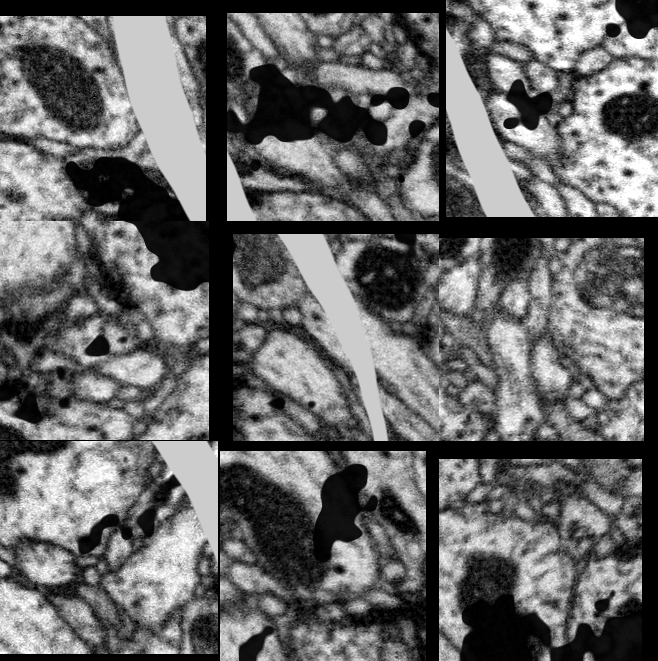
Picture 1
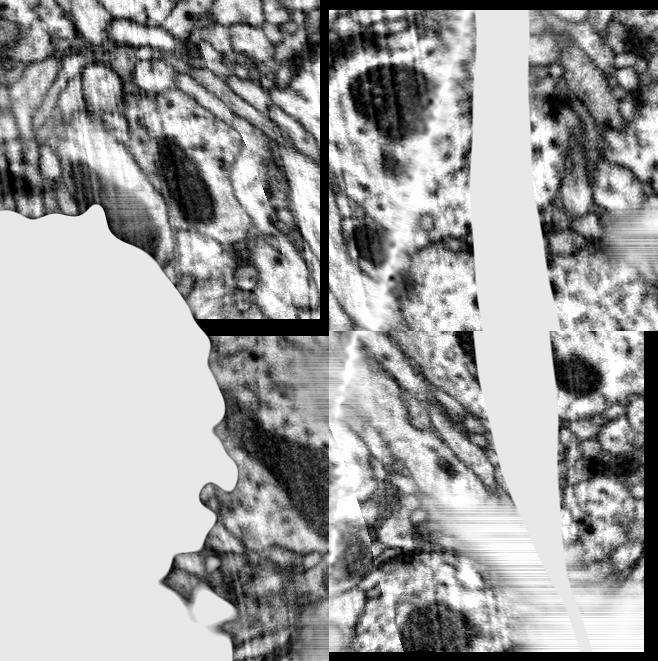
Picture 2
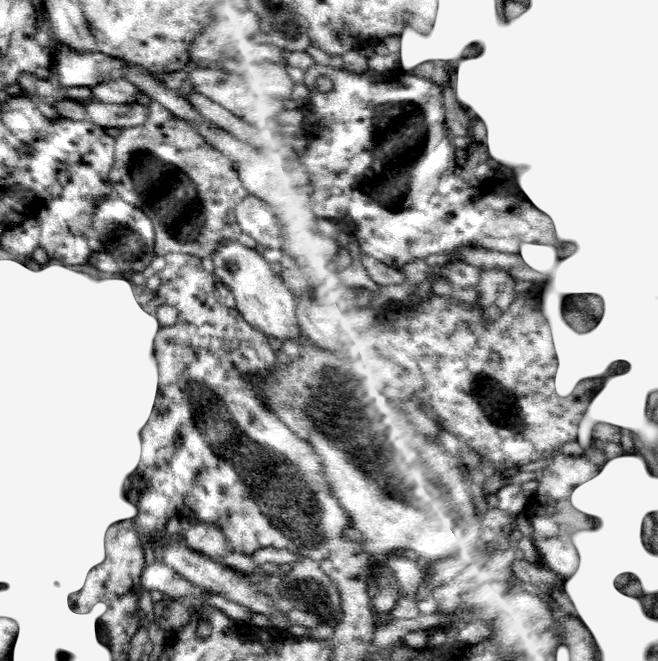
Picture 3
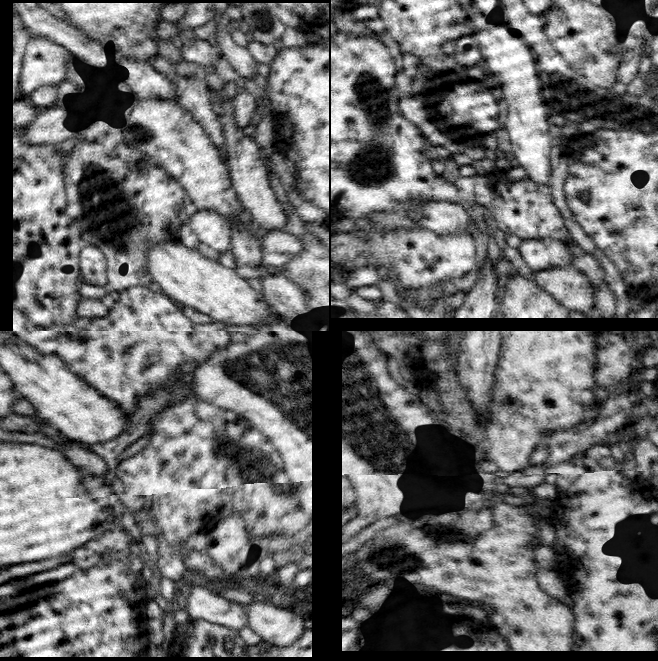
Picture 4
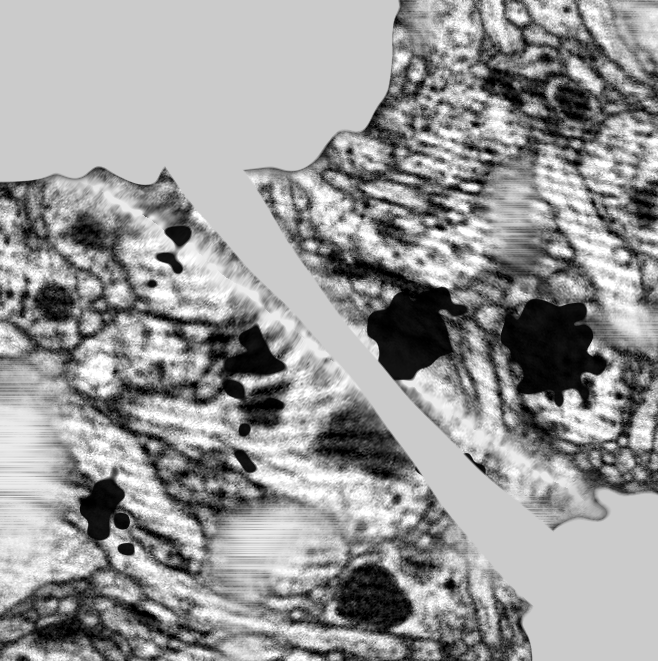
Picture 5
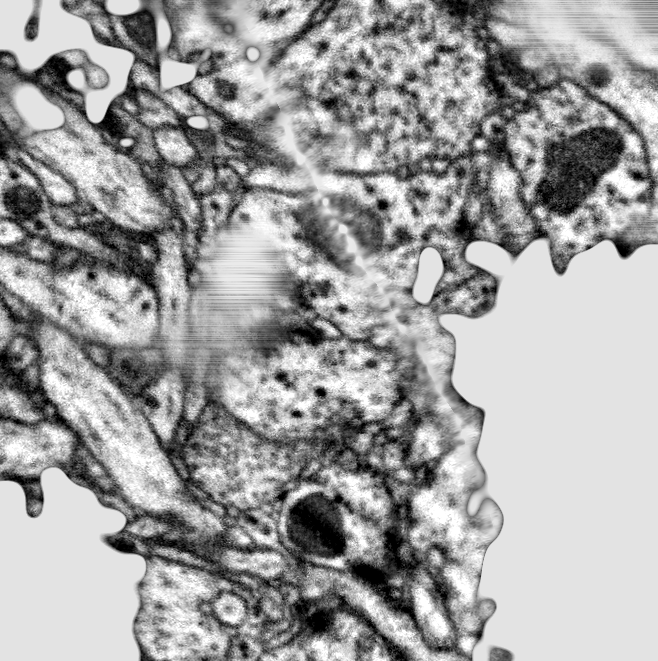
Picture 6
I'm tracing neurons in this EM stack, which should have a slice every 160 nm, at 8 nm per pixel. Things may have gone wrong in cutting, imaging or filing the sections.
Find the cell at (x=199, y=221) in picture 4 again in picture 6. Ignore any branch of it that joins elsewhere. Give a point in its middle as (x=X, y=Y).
(x=174, y=147)

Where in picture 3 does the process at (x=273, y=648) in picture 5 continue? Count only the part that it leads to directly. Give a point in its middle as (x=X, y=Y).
(x=158, y=576)

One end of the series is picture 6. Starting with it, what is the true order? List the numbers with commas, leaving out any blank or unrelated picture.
6, 5, 4, 3, 2, 1

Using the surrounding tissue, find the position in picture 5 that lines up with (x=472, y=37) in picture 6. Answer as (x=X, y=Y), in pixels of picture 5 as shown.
(x=528, y=92)

